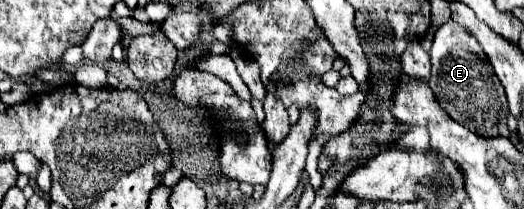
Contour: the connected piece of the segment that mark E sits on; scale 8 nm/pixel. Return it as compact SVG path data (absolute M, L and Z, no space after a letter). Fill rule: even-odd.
M448 19L436 33L432 43L432 77L430 87L440 103L440 107L460 125L476 131L482 123L482 111L508 111L508 101L504 95L504 87L492 65L488 63L484 51L476 45L474 37L460 25Z

